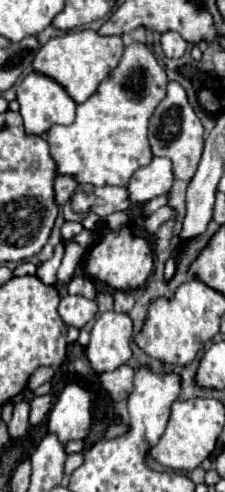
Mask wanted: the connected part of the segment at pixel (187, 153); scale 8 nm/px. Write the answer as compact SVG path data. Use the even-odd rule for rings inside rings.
M171 81L167 85L167 97L157 105L155 113L149 119L149 145L155 157L171 159L175 179L193 179L203 153L203 125L187 101L185 89L177 81Z

